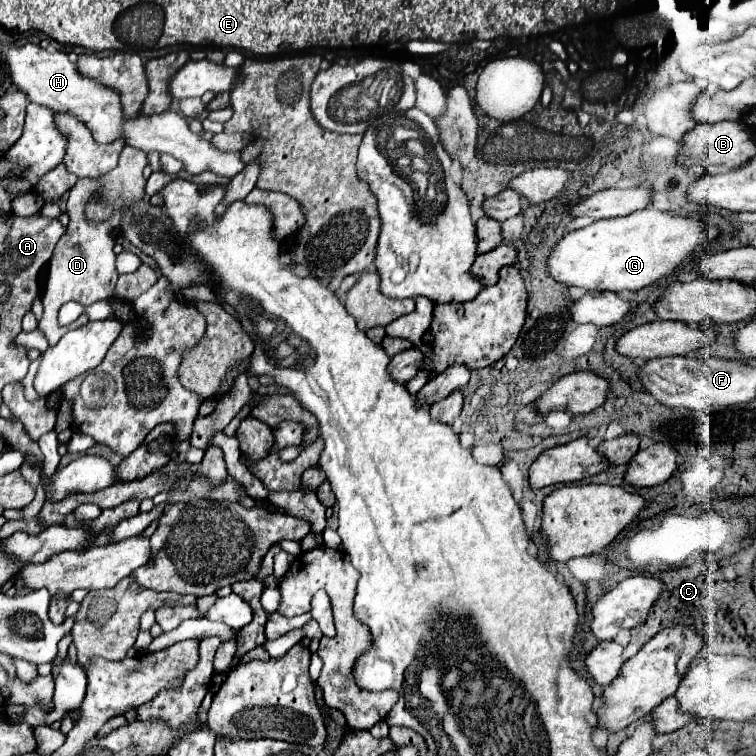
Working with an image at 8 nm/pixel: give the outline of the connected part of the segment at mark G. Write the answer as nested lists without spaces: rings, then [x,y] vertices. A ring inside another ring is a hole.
[[[644,208],[628,216],[598,220],[580,230],[568,232],[546,258],[546,270],[564,286],[578,286],[598,292],[640,290],[658,282],[660,278],[670,276],[686,258],[698,252],[700,244],[704,244],[708,238],[718,238],[716,226],[710,226],[708,232],[702,222],[692,218]]]

